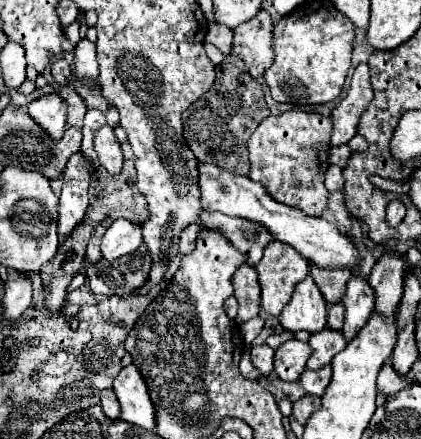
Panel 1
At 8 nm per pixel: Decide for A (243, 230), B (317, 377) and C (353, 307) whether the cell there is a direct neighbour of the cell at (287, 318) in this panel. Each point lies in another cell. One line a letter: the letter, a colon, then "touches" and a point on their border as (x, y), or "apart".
A: apart
B: apart
C: apart

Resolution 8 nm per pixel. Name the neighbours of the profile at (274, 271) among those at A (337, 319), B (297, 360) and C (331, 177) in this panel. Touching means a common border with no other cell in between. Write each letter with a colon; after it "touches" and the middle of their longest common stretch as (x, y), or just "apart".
A: apart
B: apart
C: apart

